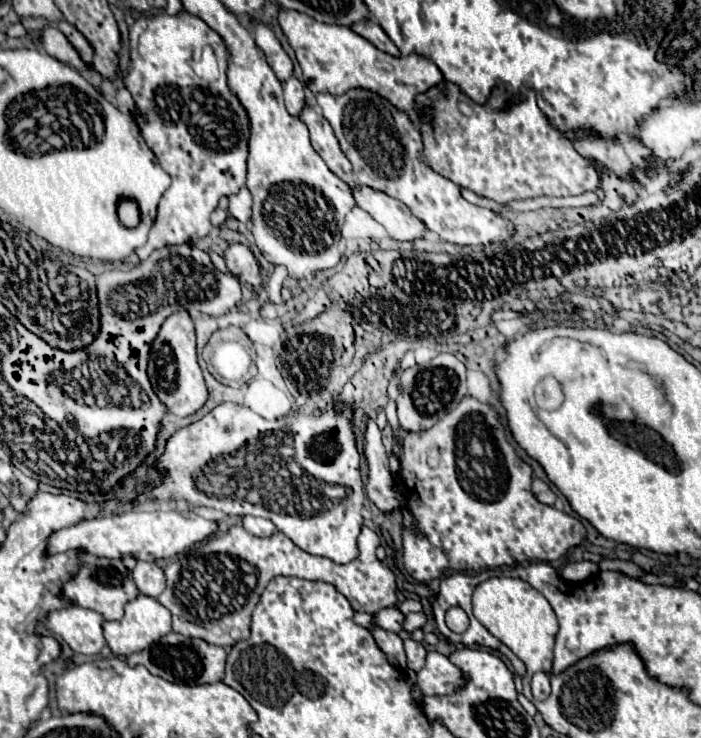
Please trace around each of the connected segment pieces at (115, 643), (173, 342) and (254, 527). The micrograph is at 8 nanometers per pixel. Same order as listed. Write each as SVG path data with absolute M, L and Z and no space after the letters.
M142 594L124 606L124 618L122 620L104 622L102 628L104 628L106 644L112 650L112 654L116 654L116 656L130 656L134 652L140 652L140 650L148 648L154 640L166 636L172 630L170 612L166 608L162 608L162 604L158 604L154 598L142 596Z
M186 310L174 312L172 316L164 320L150 350L148 376L154 384L158 398L170 408L170 414L178 418L192 416L206 404L208 390L206 390L206 382L204 382L200 364L198 364L198 356L196 356L194 322Z
M246 516L244 518L244 528L254 536L270 536L270 534L276 532L276 526L270 520L256 518L256 516Z

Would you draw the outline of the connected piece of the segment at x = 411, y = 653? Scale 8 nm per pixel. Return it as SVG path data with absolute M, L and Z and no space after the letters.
M410 638L404 640L404 650L406 650L406 656L408 656L408 662L410 662L410 670L418 672L418 668L422 668L424 664L424 656L426 656L426 650L420 642L414 642Z

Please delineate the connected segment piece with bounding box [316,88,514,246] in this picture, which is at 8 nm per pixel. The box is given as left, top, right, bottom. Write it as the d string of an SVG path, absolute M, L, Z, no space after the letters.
M352 88L340 96L318 94L316 98L324 118L334 128L344 156L352 162L356 184L370 186L404 202L428 230L452 244L476 246L502 242L514 234L512 222L488 208L466 202L454 182L436 174L424 162L418 128L404 110L398 110L384 96L372 90Z

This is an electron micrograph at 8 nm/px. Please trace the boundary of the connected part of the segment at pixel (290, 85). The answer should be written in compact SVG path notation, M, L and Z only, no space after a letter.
M288 78L284 84L284 102L286 102L286 108L292 116L298 116L300 110L304 108L304 90L302 90L302 84L298 78Z

